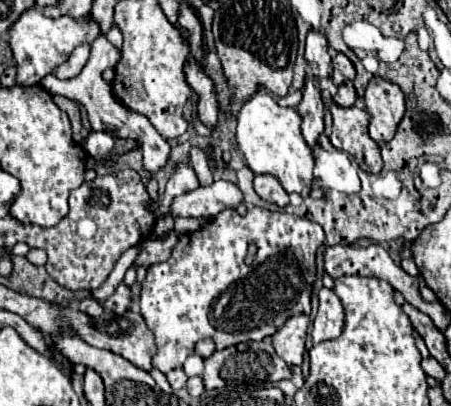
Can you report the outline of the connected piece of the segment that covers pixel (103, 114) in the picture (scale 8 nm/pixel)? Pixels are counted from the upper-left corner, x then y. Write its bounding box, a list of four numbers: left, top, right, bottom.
[41,34,171,174]

